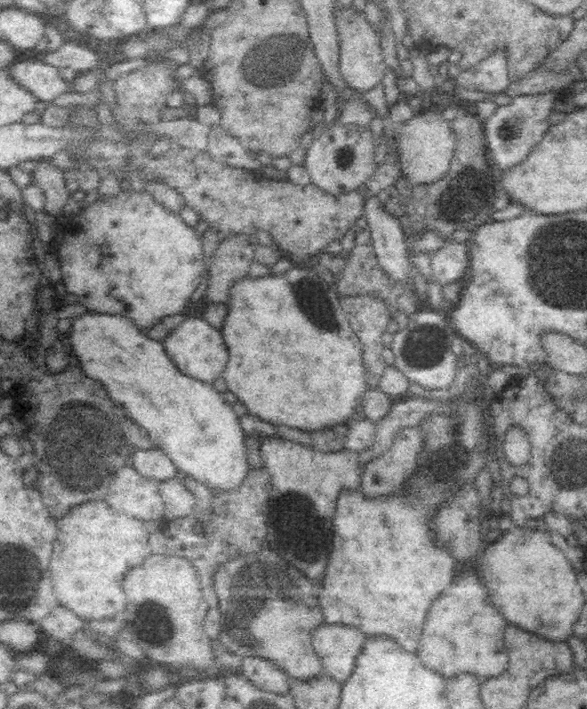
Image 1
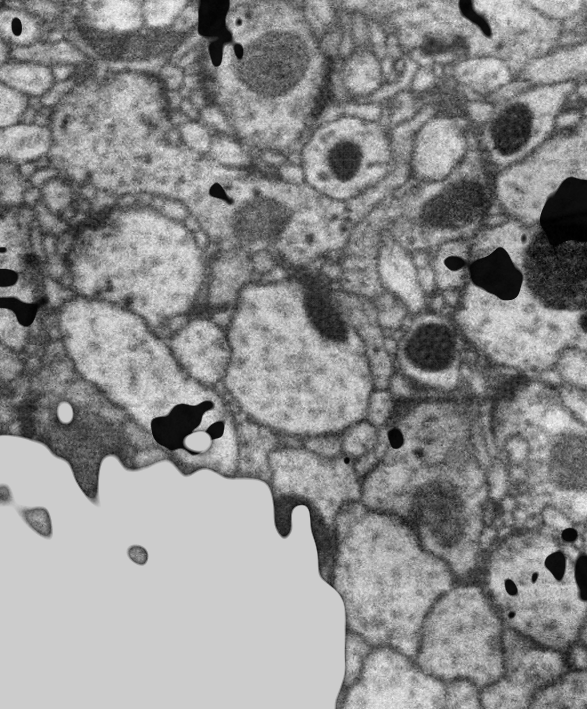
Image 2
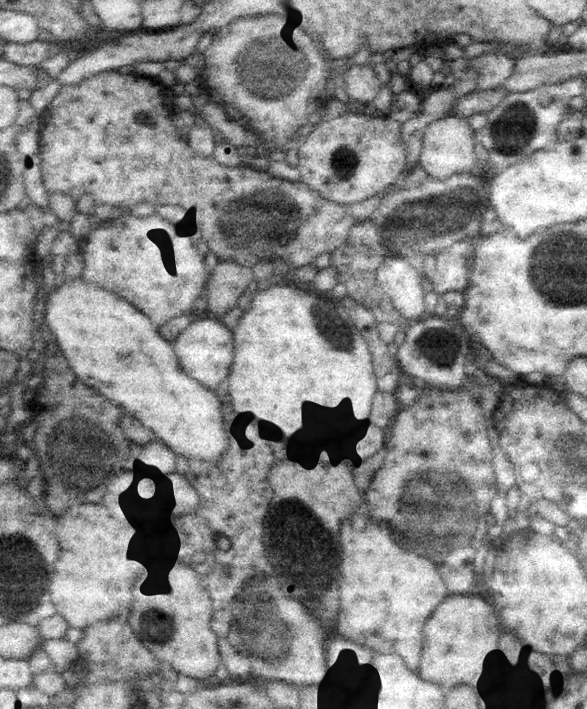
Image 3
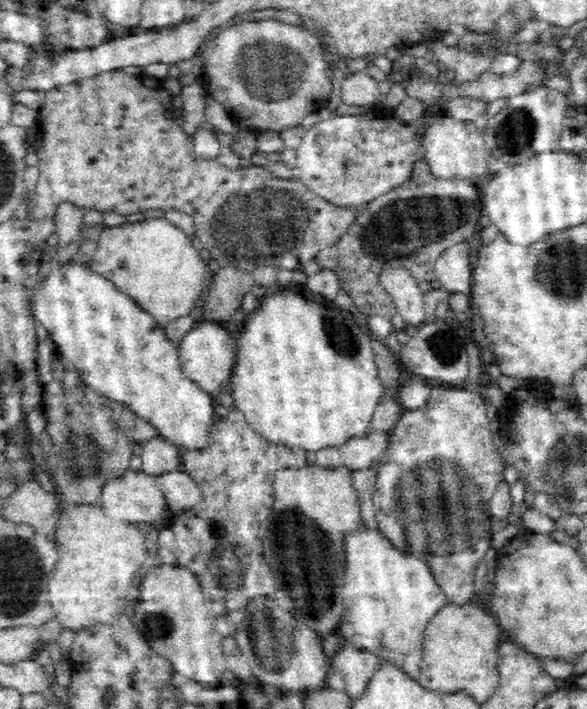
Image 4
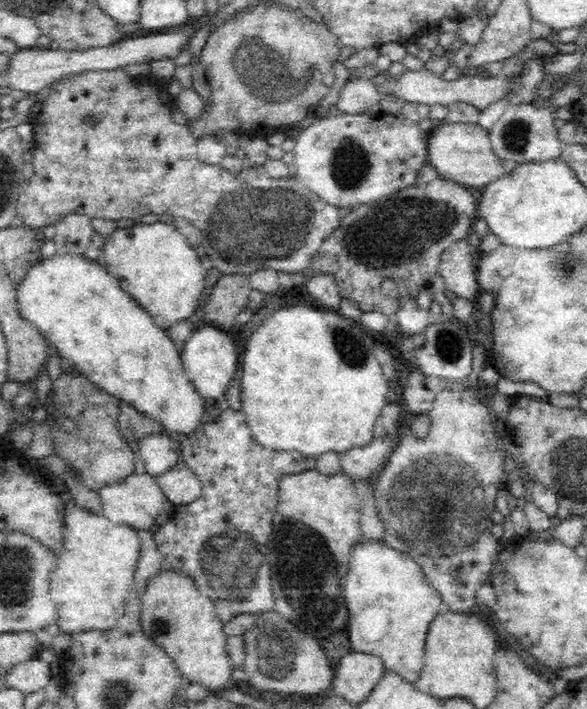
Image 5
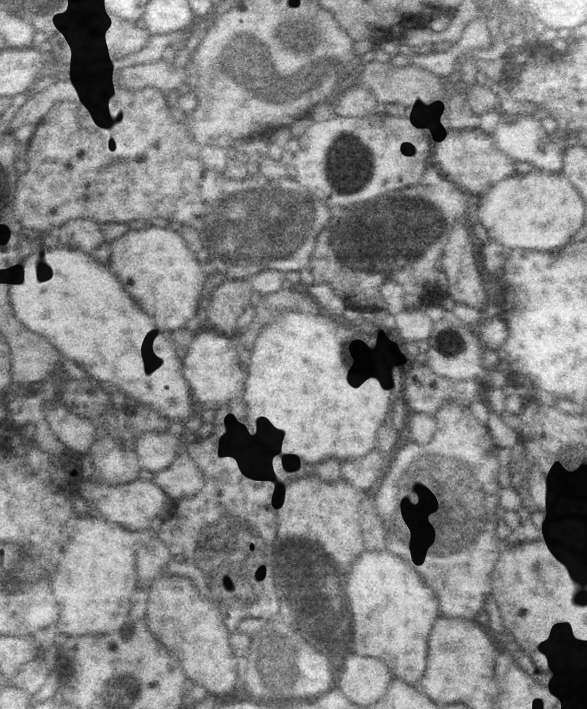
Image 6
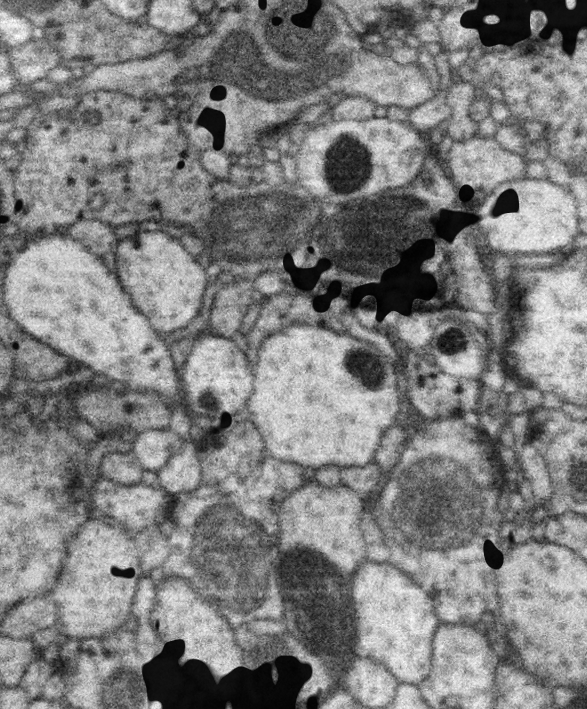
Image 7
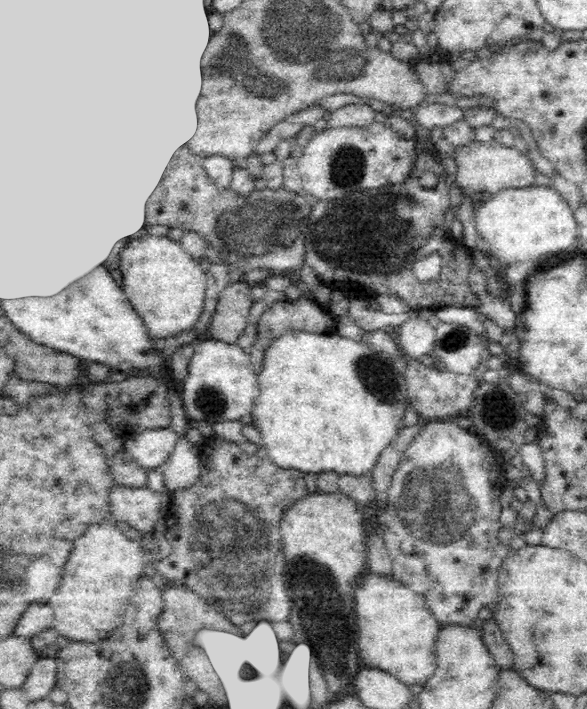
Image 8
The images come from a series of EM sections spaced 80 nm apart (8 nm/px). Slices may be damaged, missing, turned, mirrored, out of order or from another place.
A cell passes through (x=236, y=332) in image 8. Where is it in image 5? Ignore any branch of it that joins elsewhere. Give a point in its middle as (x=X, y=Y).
(x=230, y=297)

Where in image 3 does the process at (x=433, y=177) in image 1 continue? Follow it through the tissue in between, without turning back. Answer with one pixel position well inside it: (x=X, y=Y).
(x=449, y=148)

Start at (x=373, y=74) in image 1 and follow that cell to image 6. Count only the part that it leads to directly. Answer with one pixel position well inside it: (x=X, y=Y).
(x=355, y=102)

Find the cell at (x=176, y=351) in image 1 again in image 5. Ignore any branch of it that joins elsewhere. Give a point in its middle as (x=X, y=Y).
(x=210, y=361)

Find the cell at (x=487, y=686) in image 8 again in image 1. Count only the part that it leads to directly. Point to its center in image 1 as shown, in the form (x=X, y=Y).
(x=463, y=634)

